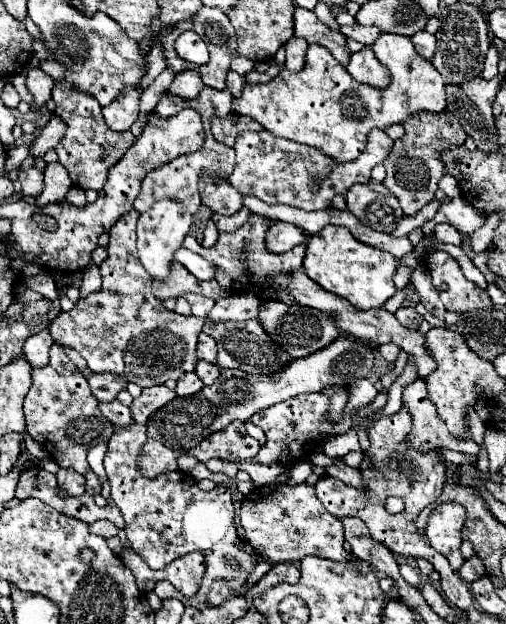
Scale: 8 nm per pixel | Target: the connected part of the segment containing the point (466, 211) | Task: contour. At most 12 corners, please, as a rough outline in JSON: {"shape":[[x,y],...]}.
{"shape":[[463,198],[443,204],[433,220],[423,224],[425,236],[445,222],[471,236],[485,222]]}

